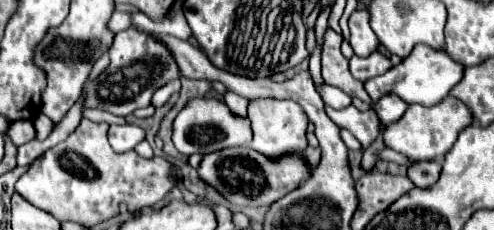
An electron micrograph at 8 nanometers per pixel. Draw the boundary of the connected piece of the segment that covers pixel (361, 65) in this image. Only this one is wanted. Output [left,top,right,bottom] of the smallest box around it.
[350,51,392,83]

